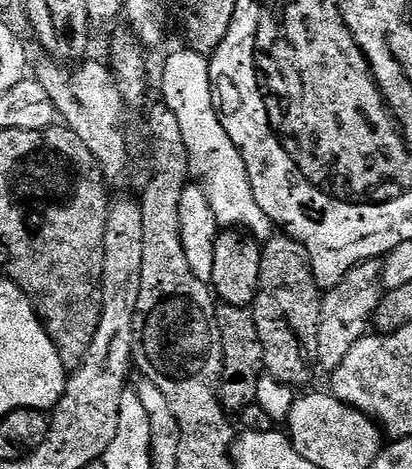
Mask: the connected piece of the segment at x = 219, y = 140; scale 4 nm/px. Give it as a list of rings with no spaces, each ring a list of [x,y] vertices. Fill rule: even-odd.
[[[190,49],[182,50],[173,52],[163,63],[161,99],[175,114],[181,137],[185,137],[191,170],[205,189],[209,205],[213,205],[213,213],[224,228],[242,229],[256,239],[266,241],[273,234],[273,224],[265,209],[257,205],[257,197],[253,197],[253,185],[249,185],[245,161],[237,145],[233,145],[229,133],[225,133],[223,122],[219,120],[217,95],[213,90],[208,56]]]

